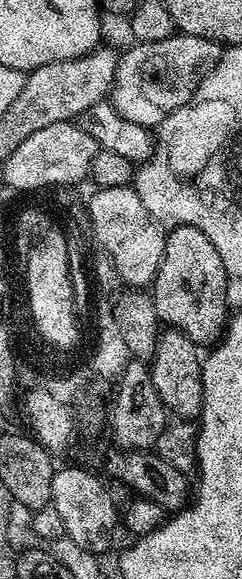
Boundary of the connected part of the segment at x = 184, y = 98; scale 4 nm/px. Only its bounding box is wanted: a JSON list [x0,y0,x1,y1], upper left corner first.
[112,32,224,128]

